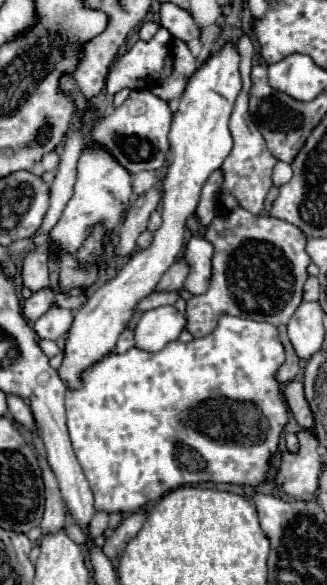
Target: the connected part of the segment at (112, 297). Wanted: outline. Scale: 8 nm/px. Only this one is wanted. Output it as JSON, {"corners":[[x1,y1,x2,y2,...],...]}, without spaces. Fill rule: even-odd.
{"corners":[[227,42,221,52,211,56,191,78,179,100,179,110,173,116,169,142,171,142,171,164,163,180,163,224,155,232,155,240,149,248,131,256,131,260,117,272,115,278,107,280,95,290,83,308,73,314,73,324,65,342,63,364,57,370,67,388,81,388,81,376,87,368,103,360,115,350,119,334,127,328,133,318,133,308,155,292,161,276,181,256,185,238,185,220,195,212,201,196,201,188,211,172,215,172,233,148,233,136,229,132,229,116,237,94,241,92,239,76,239,50,235,42]]}

